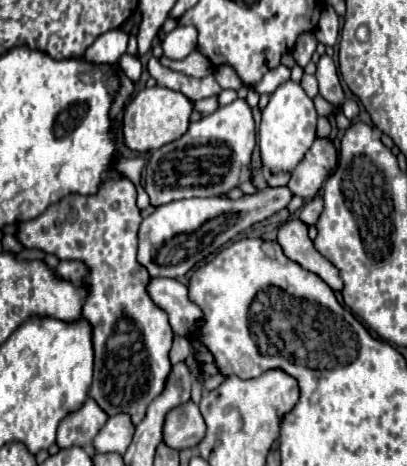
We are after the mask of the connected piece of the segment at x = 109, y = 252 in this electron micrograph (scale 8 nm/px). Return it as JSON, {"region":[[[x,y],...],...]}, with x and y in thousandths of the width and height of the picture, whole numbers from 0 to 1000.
{"region":[[[270,384],[231,418],[157,423],[128,436],[88,470],[44,483],[44,517],[69,534],[103,534],[143,556],[197,556],[221,569],[221,594],[206,603],[221,616],[221,633],[206,650],[206,685],[226,702],[226,745],[231,745],[231,809],[216,848],[246,869],[246,878],[275,895],[290,886],[319,891],[324,908],[339,912],[369,861],[378,861],[408,826],[423,779],[413,770],[423,745],[423,702],[413,676],[364,637],[359,612],[369,603],[364,582],[334,560],[334,500],[344,487],[344,448],[334,444],[334,401],[314,384]]]}

